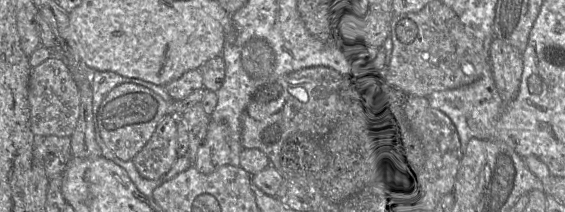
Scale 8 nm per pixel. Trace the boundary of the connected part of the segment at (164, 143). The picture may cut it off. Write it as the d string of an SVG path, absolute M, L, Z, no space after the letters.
M167 115L158 124L154 134L133 158L139 174L148 180L157 180L166 175L177 158L177 117Z

